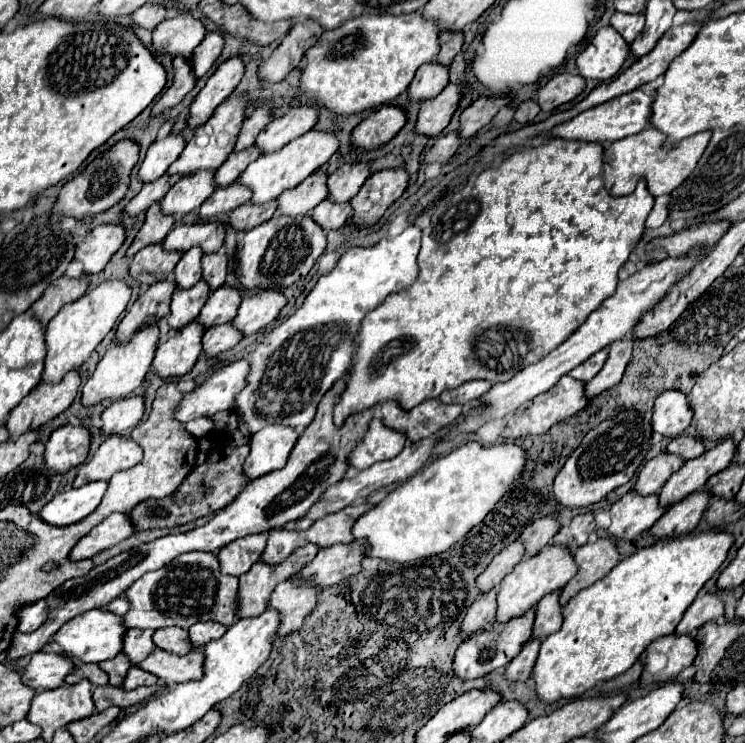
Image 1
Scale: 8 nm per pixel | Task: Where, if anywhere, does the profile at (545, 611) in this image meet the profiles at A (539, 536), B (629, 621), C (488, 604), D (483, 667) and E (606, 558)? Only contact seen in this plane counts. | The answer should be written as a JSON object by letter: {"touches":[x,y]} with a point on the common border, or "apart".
{"A":"apart","B":{"touches":[560,626]},"C":"apart","D":{"touches":[533,623]},"E":{"touches":[559,599]}}

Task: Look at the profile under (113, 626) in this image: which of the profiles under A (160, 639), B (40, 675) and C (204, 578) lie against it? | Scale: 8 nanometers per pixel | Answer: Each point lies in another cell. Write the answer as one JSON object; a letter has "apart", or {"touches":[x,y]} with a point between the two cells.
{"A":"apart","B":{"touches":[69,656]},"C":{"touches":[124,622]}}

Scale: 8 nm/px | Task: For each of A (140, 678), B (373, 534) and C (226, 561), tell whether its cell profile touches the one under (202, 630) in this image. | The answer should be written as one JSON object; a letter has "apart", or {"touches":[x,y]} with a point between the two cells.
{"A":"apart","B":"apart","C":"apart"}

